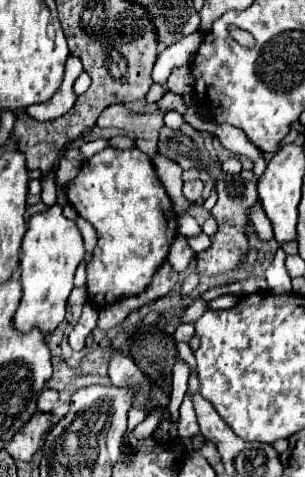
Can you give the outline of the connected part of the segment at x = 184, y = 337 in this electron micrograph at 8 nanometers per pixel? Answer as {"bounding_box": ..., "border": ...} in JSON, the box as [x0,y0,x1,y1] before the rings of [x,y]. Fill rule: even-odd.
{"bounding_box":[174,324,194,342],"border":[[[180,324],[174,332],[176,342],[190,342],[194,338],[194,324]]]}

